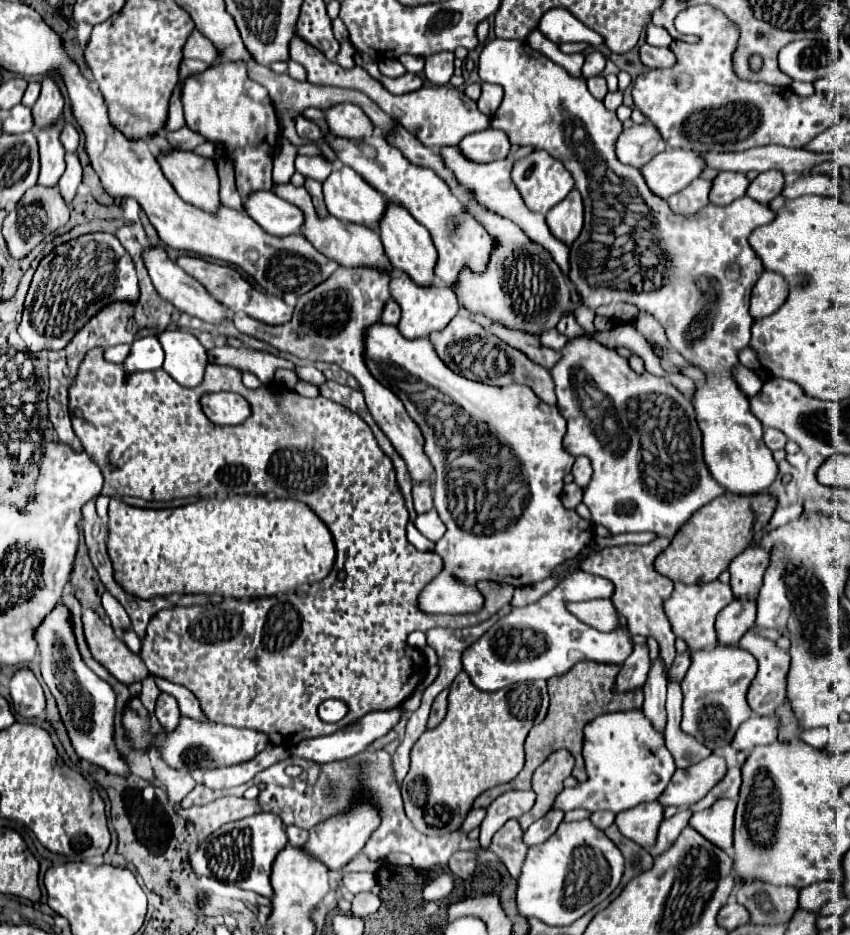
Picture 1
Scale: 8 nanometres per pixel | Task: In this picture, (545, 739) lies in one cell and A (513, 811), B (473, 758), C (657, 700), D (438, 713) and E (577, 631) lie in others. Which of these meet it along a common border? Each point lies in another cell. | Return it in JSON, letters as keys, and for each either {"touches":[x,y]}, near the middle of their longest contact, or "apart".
{"A":{"touches":[506,791]},"B":{"touches":[523,747]},"C":{"touches":[643,699]},"D":"apart","E":{"touches":[584,660]}}

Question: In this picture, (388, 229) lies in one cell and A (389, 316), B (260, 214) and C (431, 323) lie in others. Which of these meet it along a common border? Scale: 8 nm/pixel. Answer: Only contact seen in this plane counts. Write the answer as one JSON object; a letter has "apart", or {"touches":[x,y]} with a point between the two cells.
{"A":"apart","B":"apart","C":{"touches":[413,280]}}

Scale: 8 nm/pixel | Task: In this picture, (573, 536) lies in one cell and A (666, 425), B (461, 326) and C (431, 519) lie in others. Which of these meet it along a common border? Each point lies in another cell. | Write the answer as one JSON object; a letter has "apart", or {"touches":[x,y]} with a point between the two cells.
{"A":{"touches":[565,432]},"B":{"touches":[485,382]},"C":{"touches":[442,522]}}

